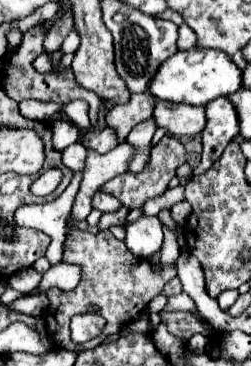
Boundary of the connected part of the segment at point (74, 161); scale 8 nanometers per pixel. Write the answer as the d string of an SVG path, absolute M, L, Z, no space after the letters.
M72 143L70 147L66 147L62 151L62 161L72 171L82 169L84 167L84 161L86 161L86 147L82 143Z

